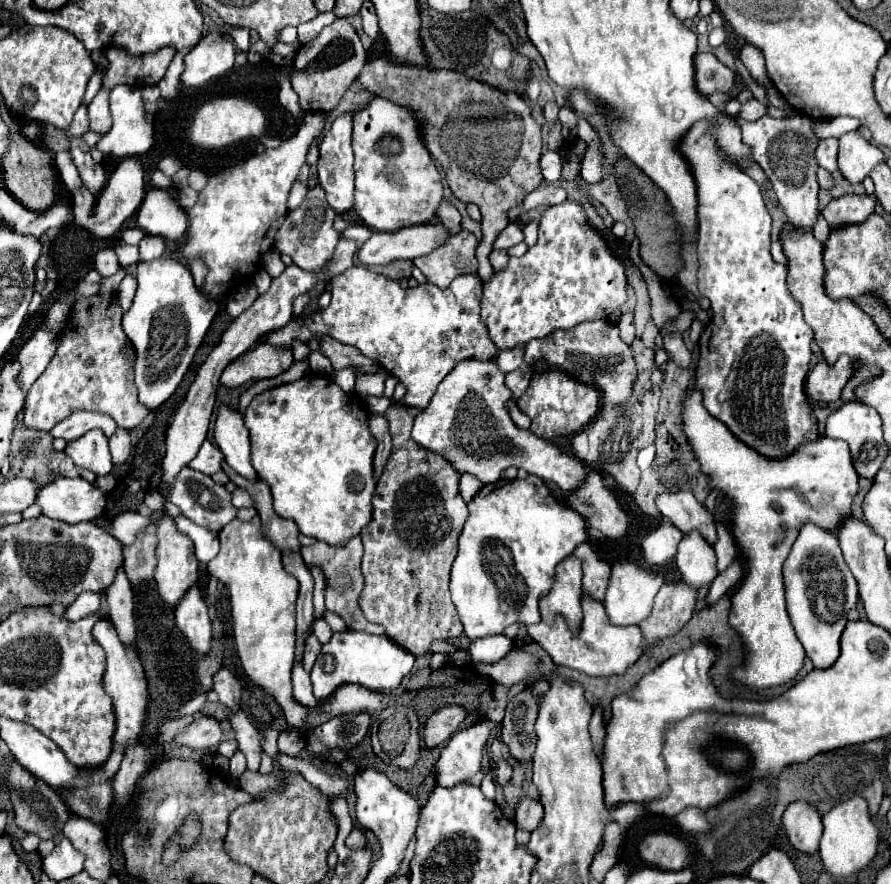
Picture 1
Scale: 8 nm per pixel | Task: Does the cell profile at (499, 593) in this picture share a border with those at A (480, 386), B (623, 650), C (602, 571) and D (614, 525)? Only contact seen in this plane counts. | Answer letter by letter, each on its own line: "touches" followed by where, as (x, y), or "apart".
A: touches (538, 477)
B: touches (533, 624)
C: touches (578, 545)
D: touches (578, 513)

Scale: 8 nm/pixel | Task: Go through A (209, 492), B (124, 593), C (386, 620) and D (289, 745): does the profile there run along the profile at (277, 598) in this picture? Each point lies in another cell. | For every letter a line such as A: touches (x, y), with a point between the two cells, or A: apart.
A: touches (228, 523)
B: apart
C: apart
D: touches (297, 730)

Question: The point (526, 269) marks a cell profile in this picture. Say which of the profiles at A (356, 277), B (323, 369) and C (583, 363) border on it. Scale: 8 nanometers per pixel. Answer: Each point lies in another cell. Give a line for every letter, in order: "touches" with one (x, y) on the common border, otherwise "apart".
A: touches (482, 321)
B: apart
C: touches (565, 329)

